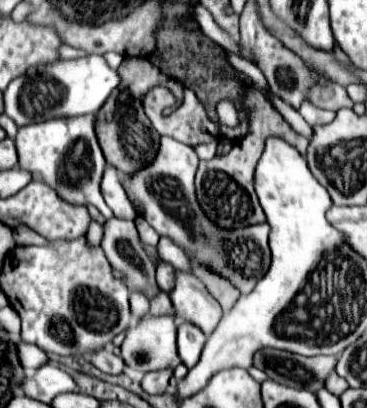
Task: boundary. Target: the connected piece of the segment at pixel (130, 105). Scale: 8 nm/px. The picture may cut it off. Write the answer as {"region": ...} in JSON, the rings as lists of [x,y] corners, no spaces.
{"region":[[[126,58],[118,68],[118,72],[122,82],[106,100],[106,104],[100,108],[96,134],[98,134],[98,142],[102,146],[106,162],[116,170],[120,170],[124,176],[132,176],[140,168],[152,164],[152,126],[148,116],[144,114],[142,98],[152,88],[162,86],[162,88],[168,88],[176,96],[176,104],[180,104],[182,86],[176,80],[162,74],[160,70],[156,70],[156,66],[152,66],[152,62],[146,58]]]}

